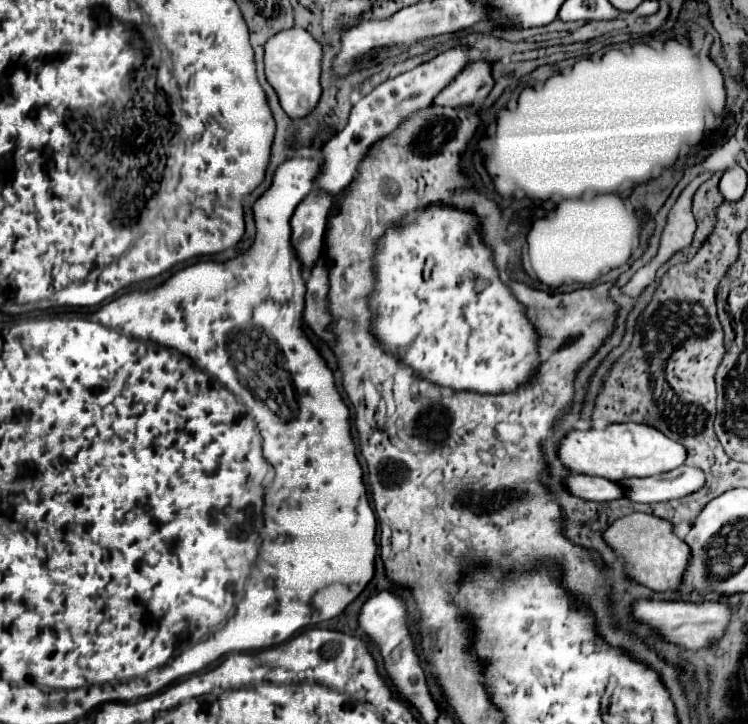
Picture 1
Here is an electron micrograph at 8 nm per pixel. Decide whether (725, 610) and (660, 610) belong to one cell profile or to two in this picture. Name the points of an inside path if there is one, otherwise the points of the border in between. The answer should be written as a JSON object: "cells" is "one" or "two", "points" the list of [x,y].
{"cells":"one","points":[[690,619]]}

